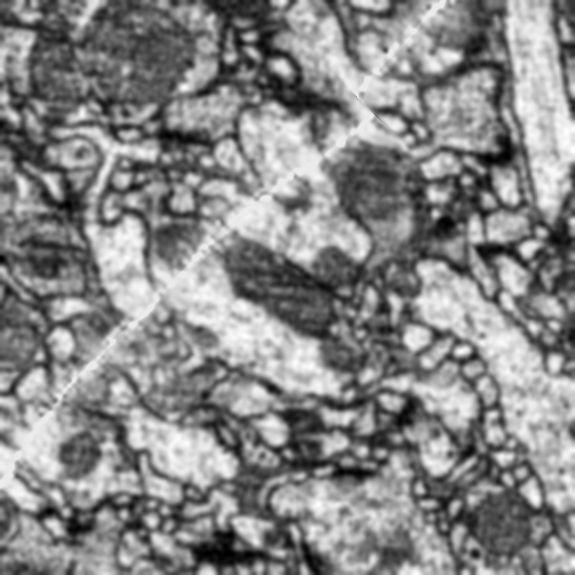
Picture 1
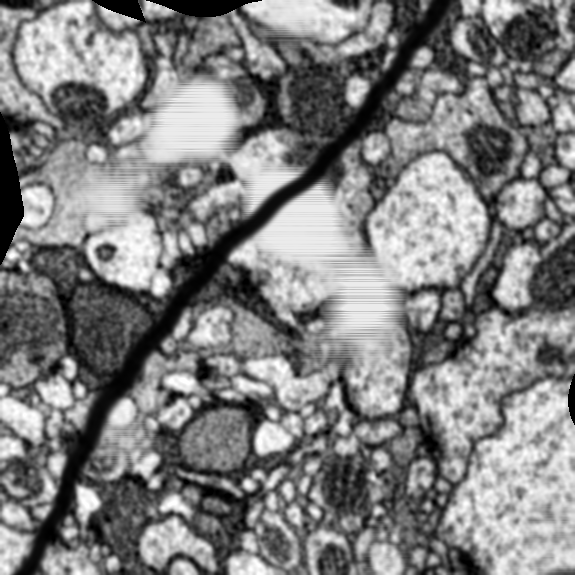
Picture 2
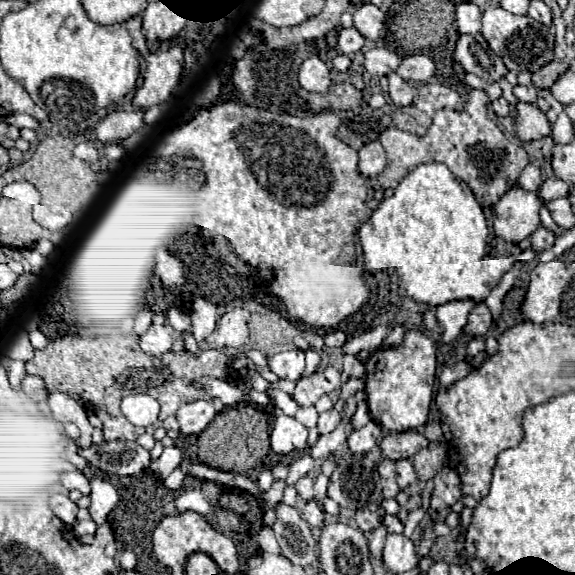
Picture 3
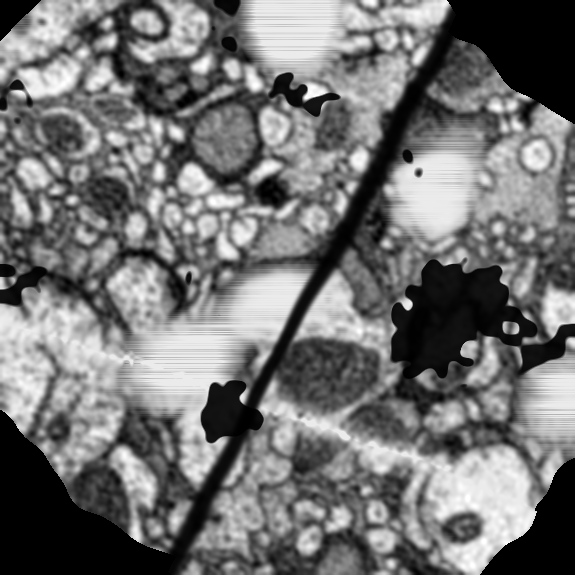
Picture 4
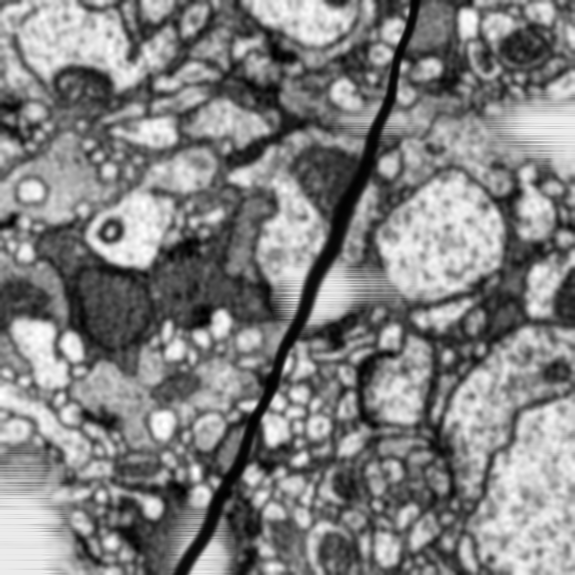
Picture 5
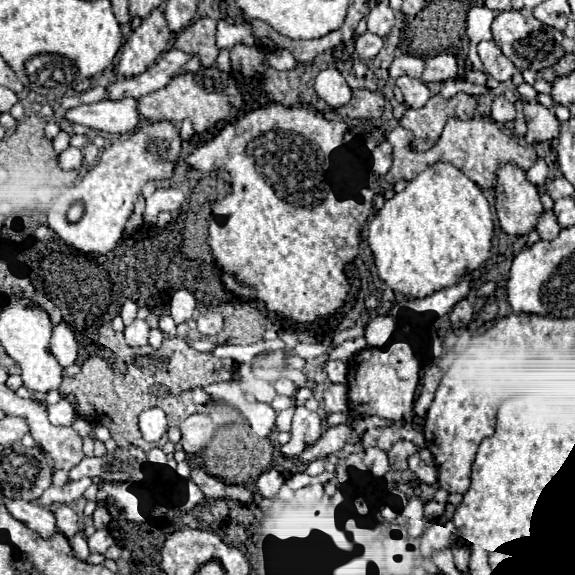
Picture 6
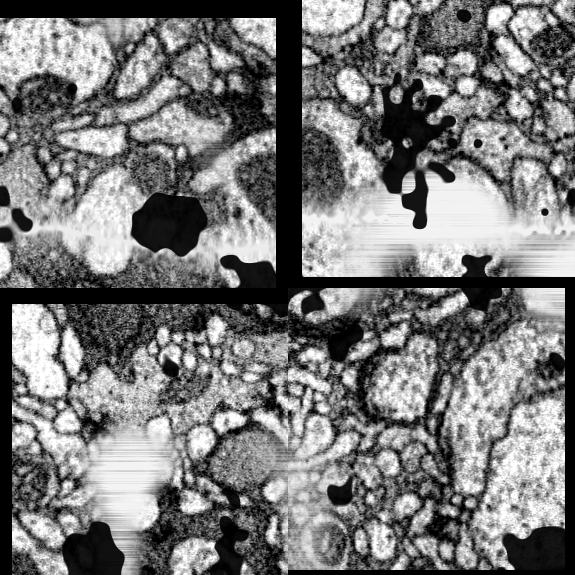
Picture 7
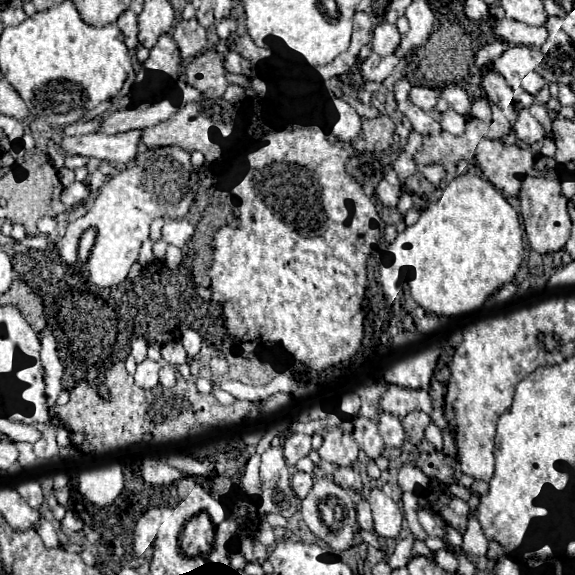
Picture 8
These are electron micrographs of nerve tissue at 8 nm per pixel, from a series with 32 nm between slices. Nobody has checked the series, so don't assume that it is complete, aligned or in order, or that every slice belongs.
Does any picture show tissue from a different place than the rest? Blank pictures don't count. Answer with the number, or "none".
1

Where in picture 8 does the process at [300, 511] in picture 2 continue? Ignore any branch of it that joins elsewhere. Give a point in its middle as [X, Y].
[302, 483]

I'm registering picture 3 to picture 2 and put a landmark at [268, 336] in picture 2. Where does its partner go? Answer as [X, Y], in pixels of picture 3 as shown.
[284, 332]

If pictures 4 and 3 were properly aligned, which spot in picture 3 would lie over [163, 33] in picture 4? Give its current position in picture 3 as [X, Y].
[198, 550]

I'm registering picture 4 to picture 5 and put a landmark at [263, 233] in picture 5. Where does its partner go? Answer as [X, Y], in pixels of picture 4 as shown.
[346, 283]

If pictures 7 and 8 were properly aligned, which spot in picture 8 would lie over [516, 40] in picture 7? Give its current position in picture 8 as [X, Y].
[507, 82]

